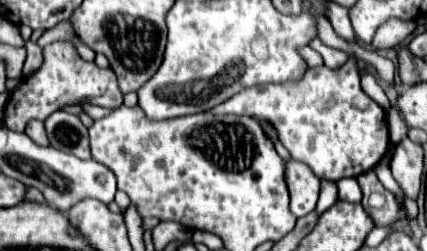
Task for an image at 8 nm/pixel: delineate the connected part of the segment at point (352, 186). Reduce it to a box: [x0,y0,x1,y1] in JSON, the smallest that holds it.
[338,177,362,203]

